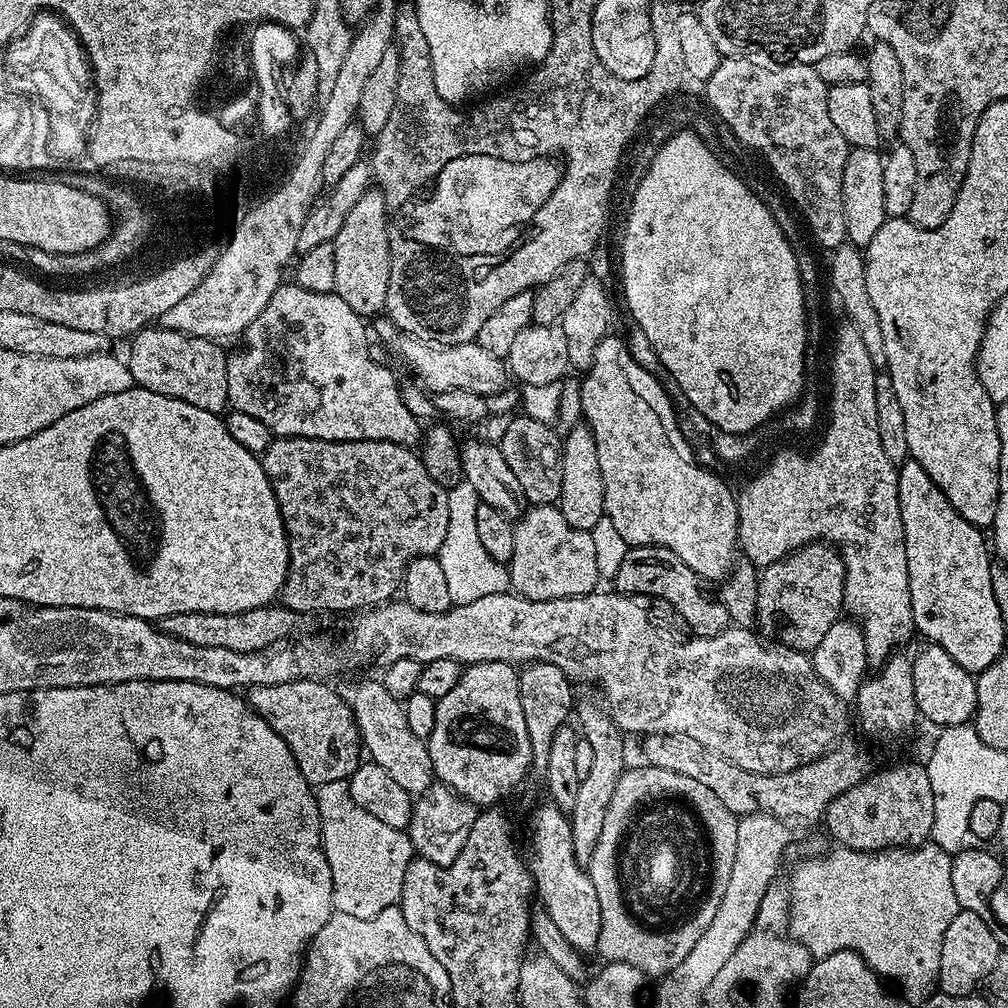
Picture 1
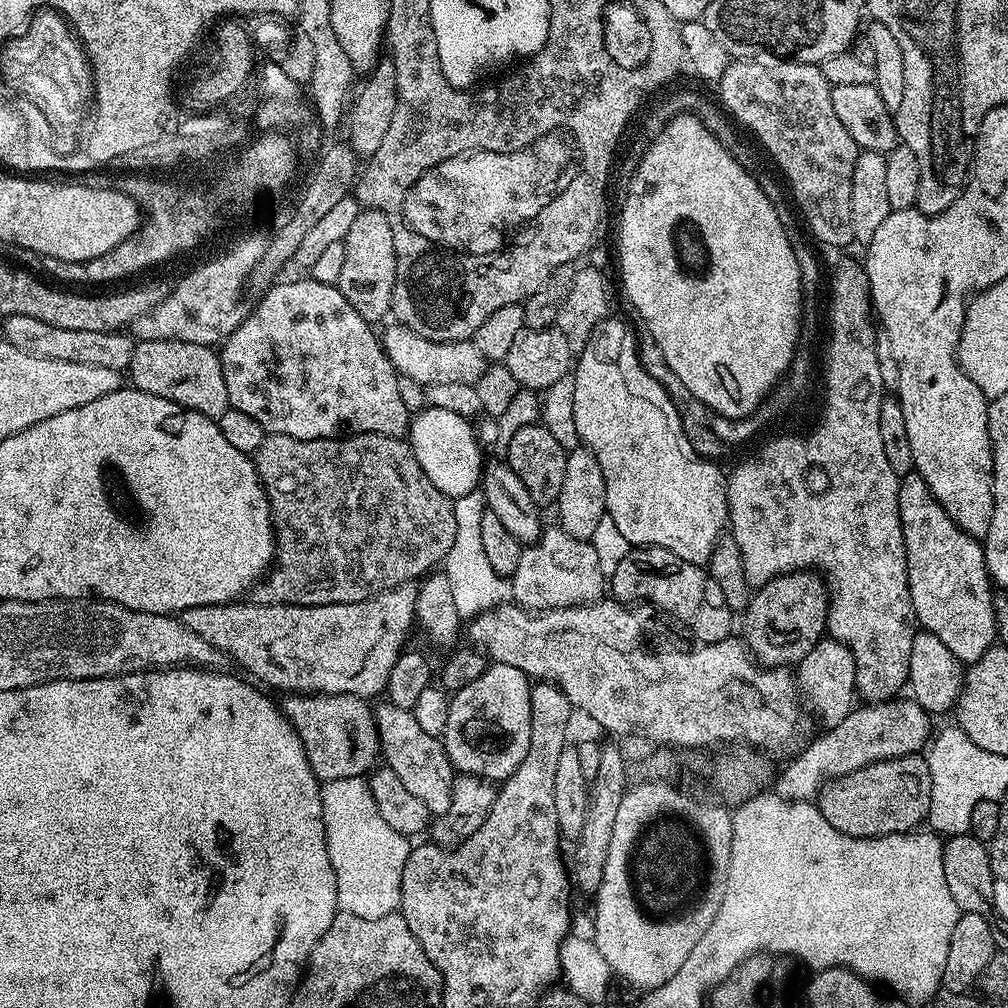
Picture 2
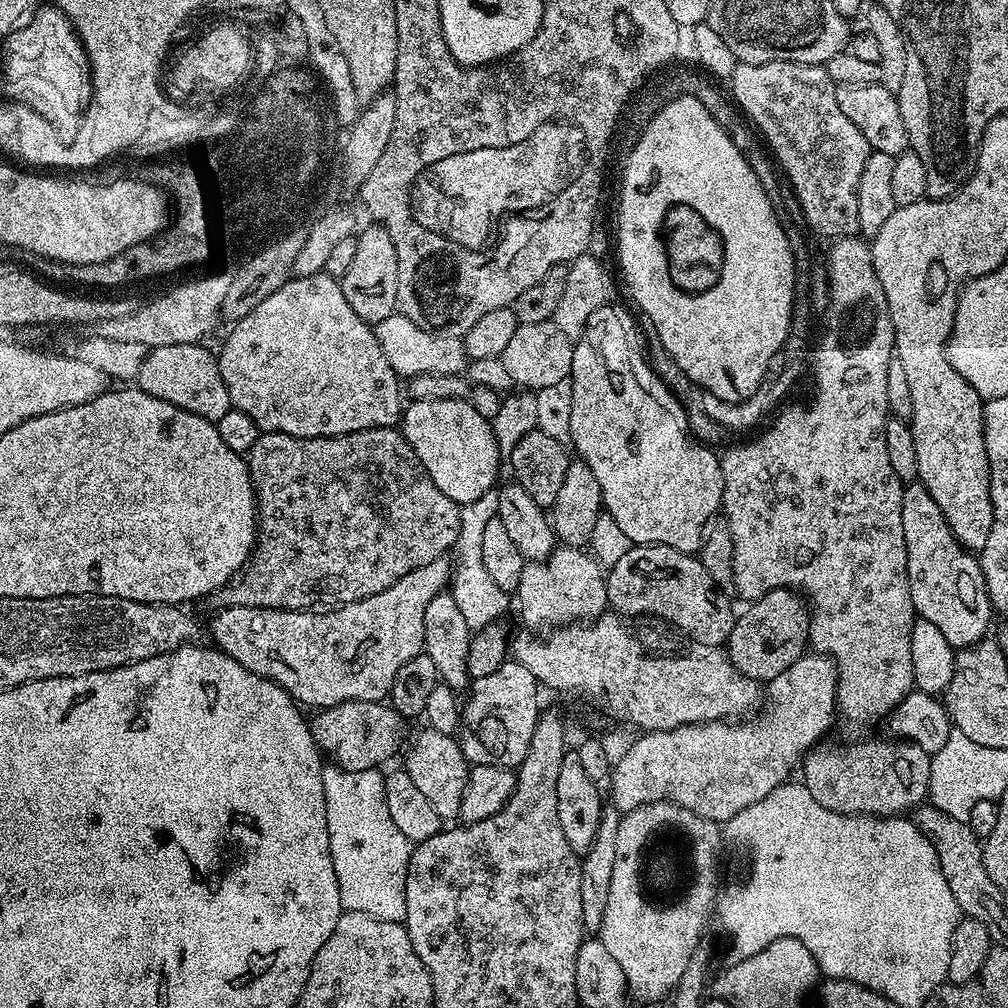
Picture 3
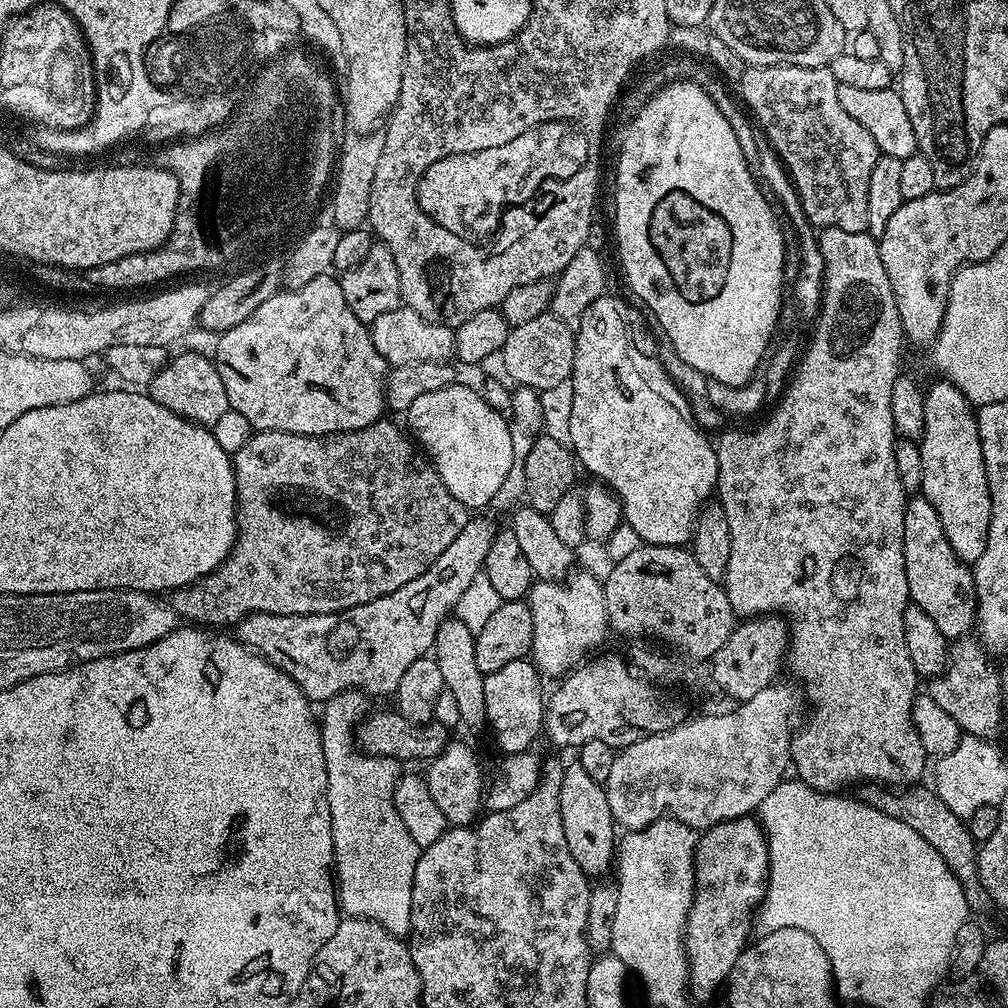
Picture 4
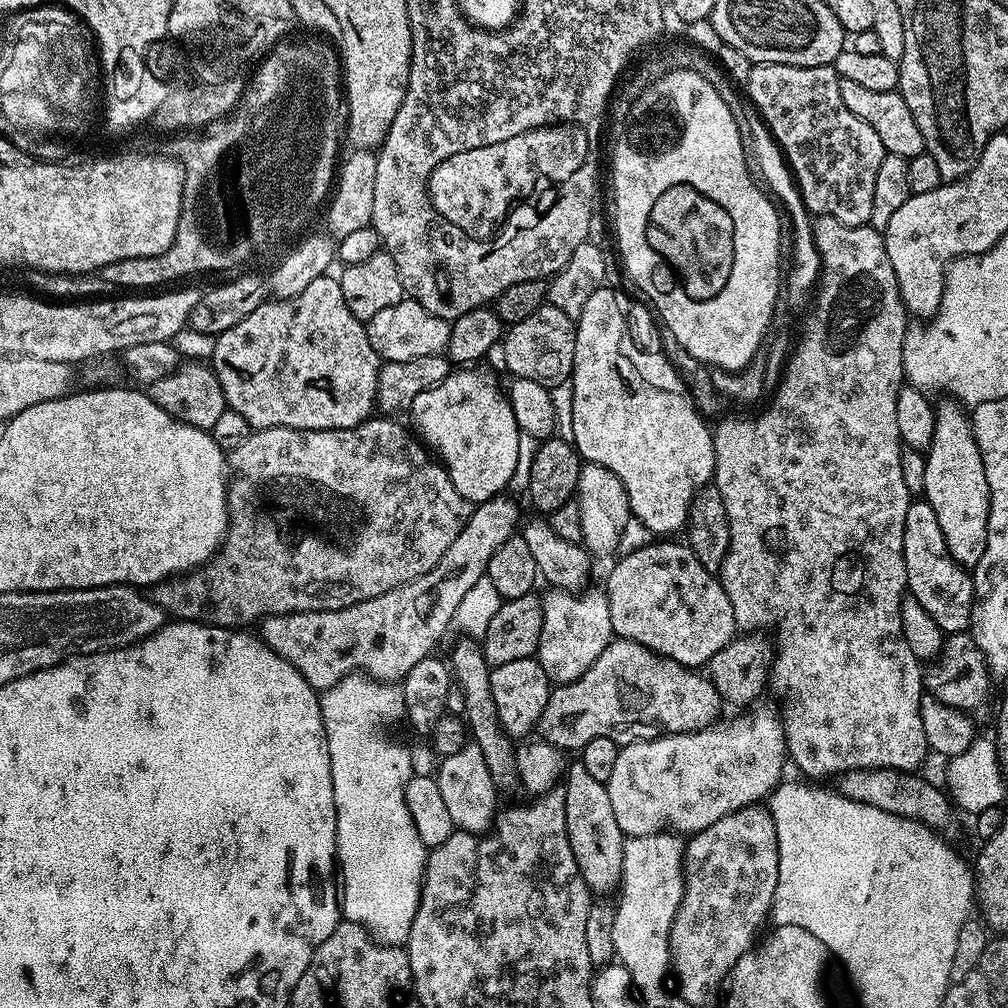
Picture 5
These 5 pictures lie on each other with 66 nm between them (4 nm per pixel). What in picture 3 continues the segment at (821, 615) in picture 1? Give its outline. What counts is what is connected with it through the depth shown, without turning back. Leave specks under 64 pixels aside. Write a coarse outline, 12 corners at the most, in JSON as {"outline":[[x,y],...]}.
{"outline":[[770,590],[737,615],[726,655],[767,682],[805,655],[809,609]]}

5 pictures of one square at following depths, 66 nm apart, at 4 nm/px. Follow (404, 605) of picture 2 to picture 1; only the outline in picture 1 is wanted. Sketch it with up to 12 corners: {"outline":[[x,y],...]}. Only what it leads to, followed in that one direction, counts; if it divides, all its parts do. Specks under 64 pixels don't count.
{"outline":[[297,613],[170,614],[158,626],[196,646],[262,652],[287,641]]}

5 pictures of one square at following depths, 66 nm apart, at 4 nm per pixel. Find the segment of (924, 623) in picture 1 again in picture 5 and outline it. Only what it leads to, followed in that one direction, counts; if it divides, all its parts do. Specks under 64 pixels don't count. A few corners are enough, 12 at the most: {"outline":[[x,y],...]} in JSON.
{"outline":[[927,500],[909,503],[907,591],[945,634],[972,623],[972,578]]}

